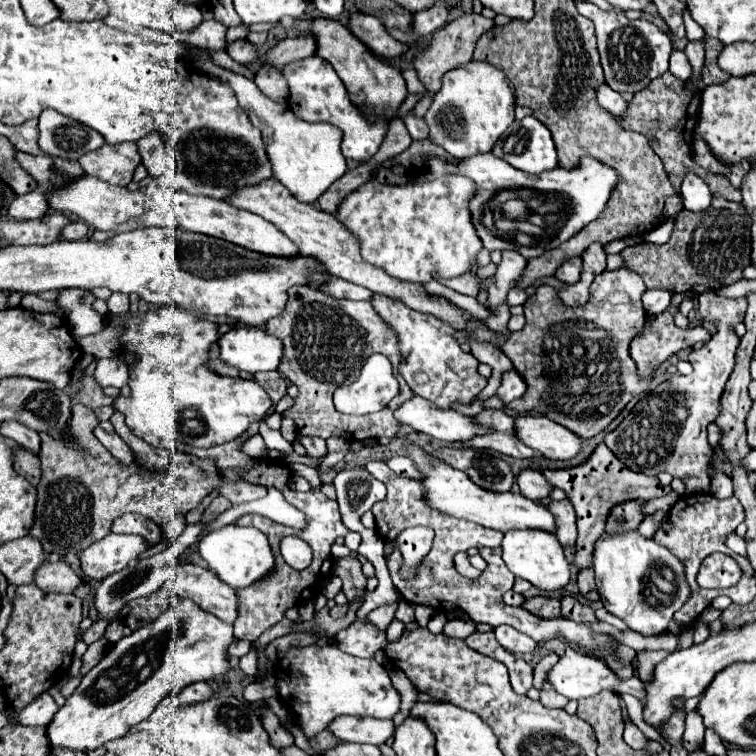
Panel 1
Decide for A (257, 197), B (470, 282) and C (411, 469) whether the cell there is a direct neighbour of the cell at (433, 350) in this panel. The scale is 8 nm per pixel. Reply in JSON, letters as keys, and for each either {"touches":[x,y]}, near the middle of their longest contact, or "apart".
{"A":{"touches":[417,310]},"B":"apart","C":"apart"}

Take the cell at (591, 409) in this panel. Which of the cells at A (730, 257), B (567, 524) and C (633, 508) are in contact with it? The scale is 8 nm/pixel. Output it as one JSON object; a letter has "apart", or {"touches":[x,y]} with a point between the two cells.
{"A":{"touches":[638,274]},"B":"apart","C":"apart"}

